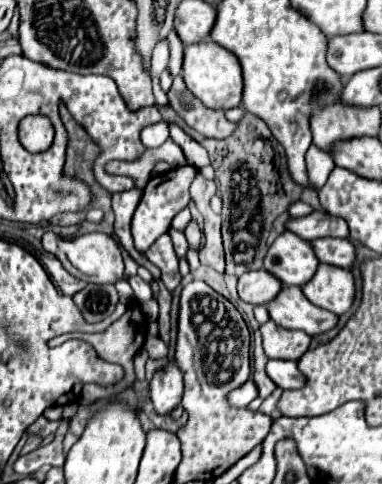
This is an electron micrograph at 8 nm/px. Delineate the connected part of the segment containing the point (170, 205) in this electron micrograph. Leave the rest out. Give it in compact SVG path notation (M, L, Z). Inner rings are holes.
M192 165L173 168L164 175L152 175L144 195L140 199L140 205L132 217L132 235L134 235L134 245L140 253L144 253L160 235L164 235L170 229L172 217L182 211L190 203L190 183L196 175L196 169Z

